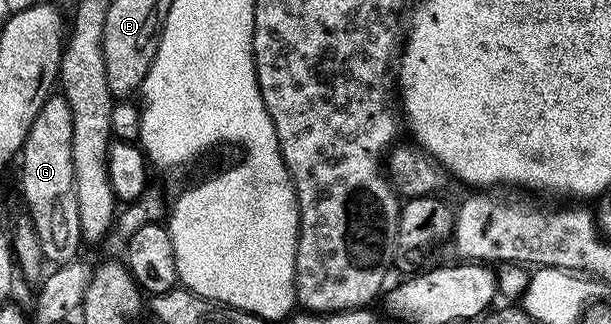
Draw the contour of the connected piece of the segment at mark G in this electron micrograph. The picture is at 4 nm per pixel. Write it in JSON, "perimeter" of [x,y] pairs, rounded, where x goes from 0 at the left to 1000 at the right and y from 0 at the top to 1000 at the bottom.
{"perimeter":[[[82,296],[70,321],[70,333],[64,333],[64,358],[57,358],[31,478],[31,503],[34,500],[34,599],[41,608],[43,642],[47,645],[43,648],[44,670],[54,685],[57,728],[64,728],[69,799],[75,812],[87,809],[83,815],[101,815],[124,799],[129,784],[126,769],[136,759],[126,596],[119,577],[118,429],[116,333],[110,321],[110,309],[103,296]]]}

